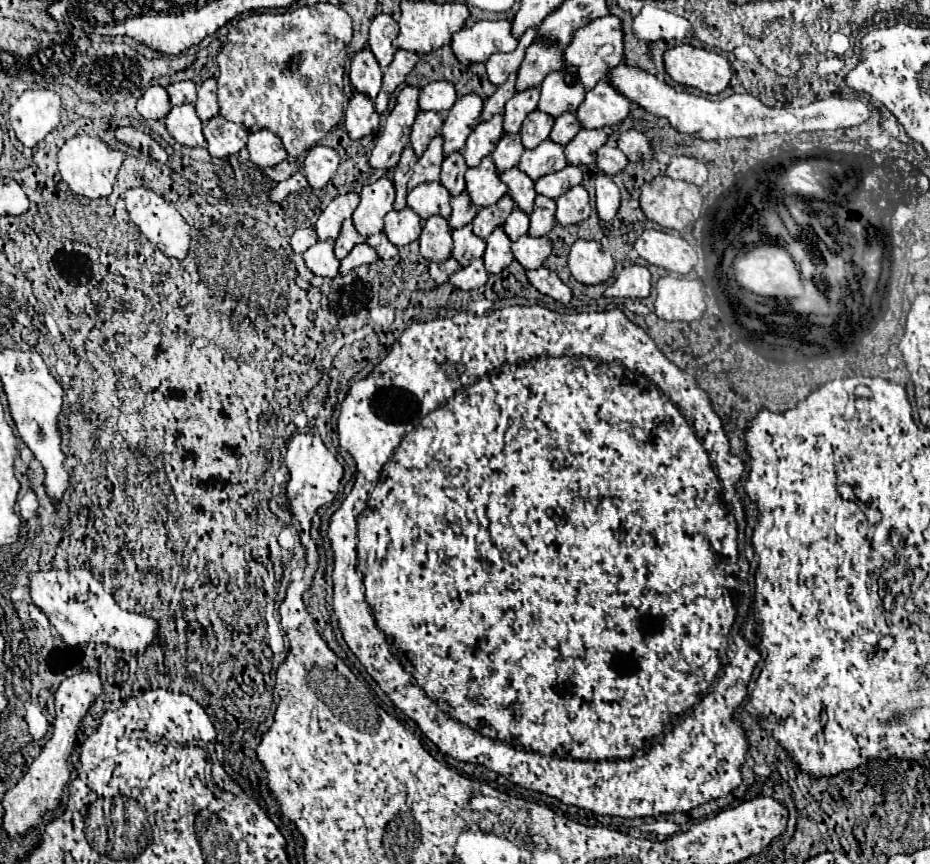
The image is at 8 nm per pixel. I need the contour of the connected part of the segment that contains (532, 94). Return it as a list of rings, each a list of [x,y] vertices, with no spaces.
[[[530,88],[528,92],[516,92],[504,110],[504,132],[514,134],[520,130],[524,118],[536,110],[536,96],[540,96],[538,88]]]

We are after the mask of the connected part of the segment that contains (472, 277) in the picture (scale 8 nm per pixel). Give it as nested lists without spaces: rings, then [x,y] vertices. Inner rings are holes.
[[[478,258],[478,260],[472,260],[470,266],[454,272],[450,284],[454,288],[460,288],[460,290],[474,290],[474,288],[484,286],[486,280],[488,280],[488,272],[484,268],[484,260]]]

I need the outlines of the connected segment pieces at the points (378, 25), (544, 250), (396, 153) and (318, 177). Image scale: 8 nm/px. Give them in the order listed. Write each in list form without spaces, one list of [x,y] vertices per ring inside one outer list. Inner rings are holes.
[[[380,14],[372,20],[368,46],[370,46],[372,54],[376,56],[380,68],[386,68],[392,62],[392,56],[394,56],[392,40],[396,36],[398,36],[398,24],[390,14]]]
[[[520,236],[520,240],[516,240],[512,244],[512,254],[514,258],[526,268],[526,270],[536,270],[542,268],[546,258],[552,252],[552,242],[548,236],[540,236],[540,238],[532,238],[532,236]]]
[[[404,88],[398,94],[396,106],[388,114],[386,124],[382,128],[384,134],[380,134],[370,154],[370,166],[374,170],[390,170],[398,164],[402,150],[408,146],[410,128],[418,114],[418,92],[418,88]]]
[[[314,146],[308,152],[306,162],[304,162],[304,174],[308,178],[308,184],[314,190],[324,188],[330,182],[330,178],[336,174],[338,164],[340,164],[340,158],[338,158],[338,154],[332,148]]]

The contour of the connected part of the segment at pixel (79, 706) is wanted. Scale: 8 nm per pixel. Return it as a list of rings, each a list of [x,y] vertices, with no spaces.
[[[92,672],[74,674],[74,676],[66,678],[58,686],[58,690],[54,694],[56,720],[54,720],[52,738],[44,744],[40,756],[30,764],[28,772],[24,774],[24,778],[14,788],[10,788],[6,792],[6,796],[4,796],[4,800],[2,800],[2,806],[4,806],[2,828],[6,830],[6,834],[10,838],[26,836],[34,826],[38,826],[42,822],[46,812],[56,810],[60,806],[60,800],[62,800],[62,794],[64,794],[64,786],[70,780],[68,758],[70,758],[74,742],[76,742],[78,724],[86,716],[86,712],[94,704],[94,700],[100,696],[102,688],[104,688],[102,678],[98,674],[92,674]]]

